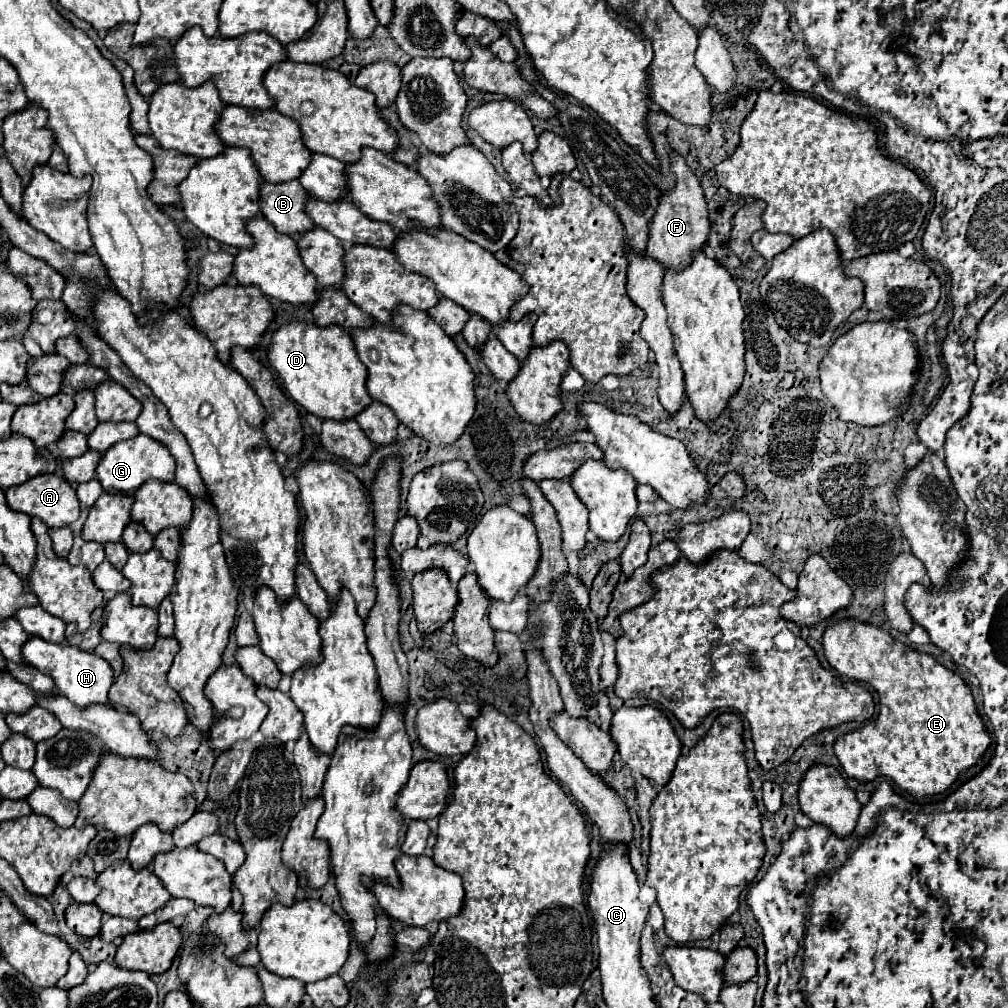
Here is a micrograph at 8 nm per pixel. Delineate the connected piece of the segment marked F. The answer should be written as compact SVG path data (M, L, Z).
M671 154L671 172L675 174L673 190L667 190L659 198L659 206L653 214L653 222L649 222L649 242L647 252L651 258L659 260L663 268L681 270L681 266L689 264L689 254L693 250L703 248L709 234L709 216L707 202L703 198L703 190L695 174L687 168L681 154Z

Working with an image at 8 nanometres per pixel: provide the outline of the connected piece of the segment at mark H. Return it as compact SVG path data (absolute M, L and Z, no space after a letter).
M29 636L29 640L21 648L21 654L27 664L35 666L43 674L49 674L53 678L57 690L63 696L67 696L73 704L83 708L89 704L107 704L109 702L107 692L113 684L113 670L103 658L95 656L93 652L77 650L75 646L69 646L67 642L55 644L55 642L45 642L43 638Z

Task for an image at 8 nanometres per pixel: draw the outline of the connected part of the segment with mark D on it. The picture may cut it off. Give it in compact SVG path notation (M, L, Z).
M291 320L285 326L279 326L271 334L267 360L283 380L291 400L319 418L353 418L371 402L371 396L365 388L367 368L355 354L351 334L337 324L317 326Z

